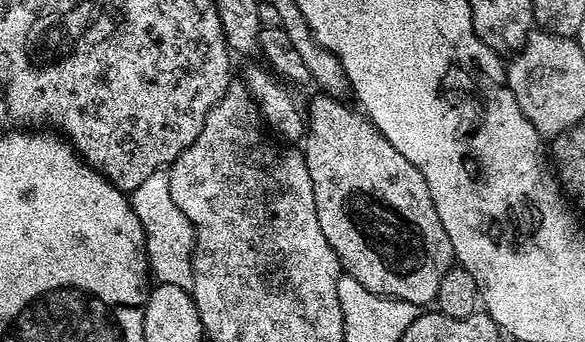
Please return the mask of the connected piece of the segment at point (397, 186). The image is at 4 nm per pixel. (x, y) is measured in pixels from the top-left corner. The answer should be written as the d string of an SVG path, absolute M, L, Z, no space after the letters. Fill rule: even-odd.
M316 93L316 96L308 103L308 113L306 109L306 130L302 138L302 145L304 145L302 154L306 161L306 169L310 169L310 185L314 185L314 209L318 213L318 225L322 225L322 233L326 236L330 249L334 249L341 268L347 274L352 275L354 281L362 281L362 285L366 285L370 293L385 295L387 299L410 301L417 305L431 304L438 293L438 285L442 282L442 277L446 277L446 273L454 266L454 256L450 237L446 237L446 229L442 229L438 209L434 209L434 197L430 197L426 177L422 177L422 173L418 173L418 169L414 169L414 165L410 165L410 161L406 161L406 157L402 157L402 153L398 153L398 149L394 149L394 145L390 145L386 137L382 137L380 130L368 120L367 115L361 113L355 106L347 107L346 104L344 99Z

